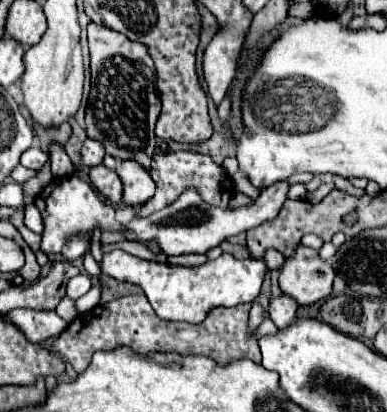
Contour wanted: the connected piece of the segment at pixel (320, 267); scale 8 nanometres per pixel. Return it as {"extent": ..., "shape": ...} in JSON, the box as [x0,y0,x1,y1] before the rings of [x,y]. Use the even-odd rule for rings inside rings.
{"extent":[280,246,334,306],"shape":[[[298,246],[296,256],[288,258],[280,270],[280,288],[300,306],[312,306],[332,292],[334,268],[318,256],[318,250]]]}

